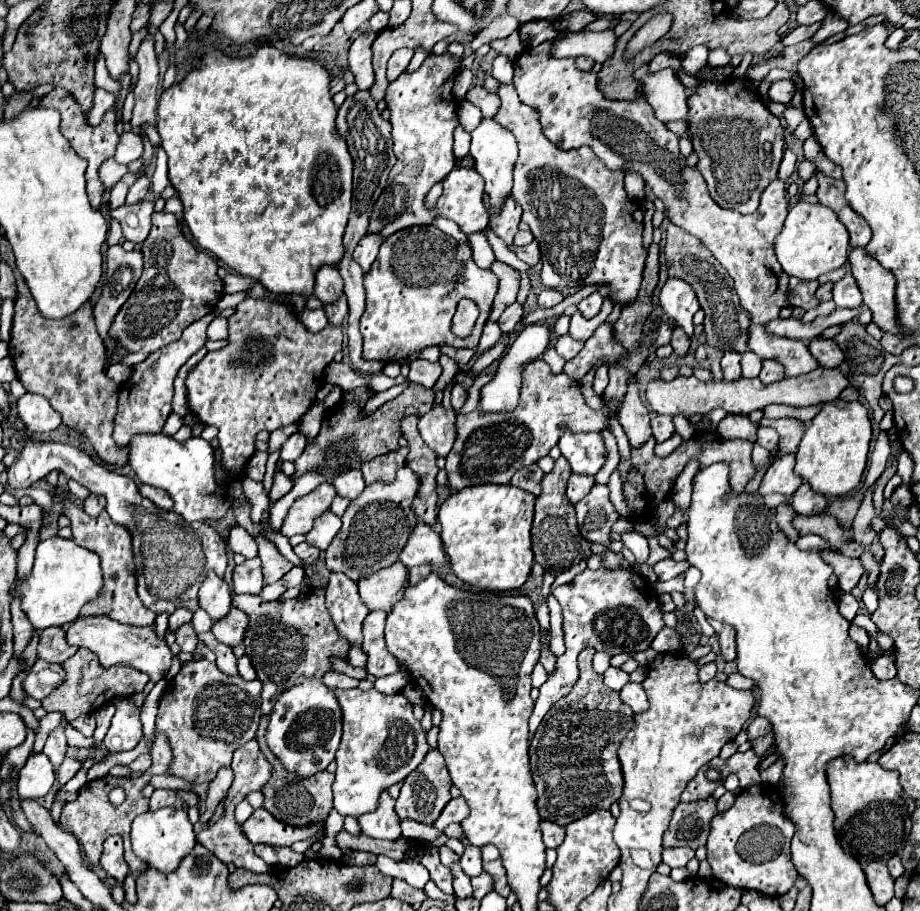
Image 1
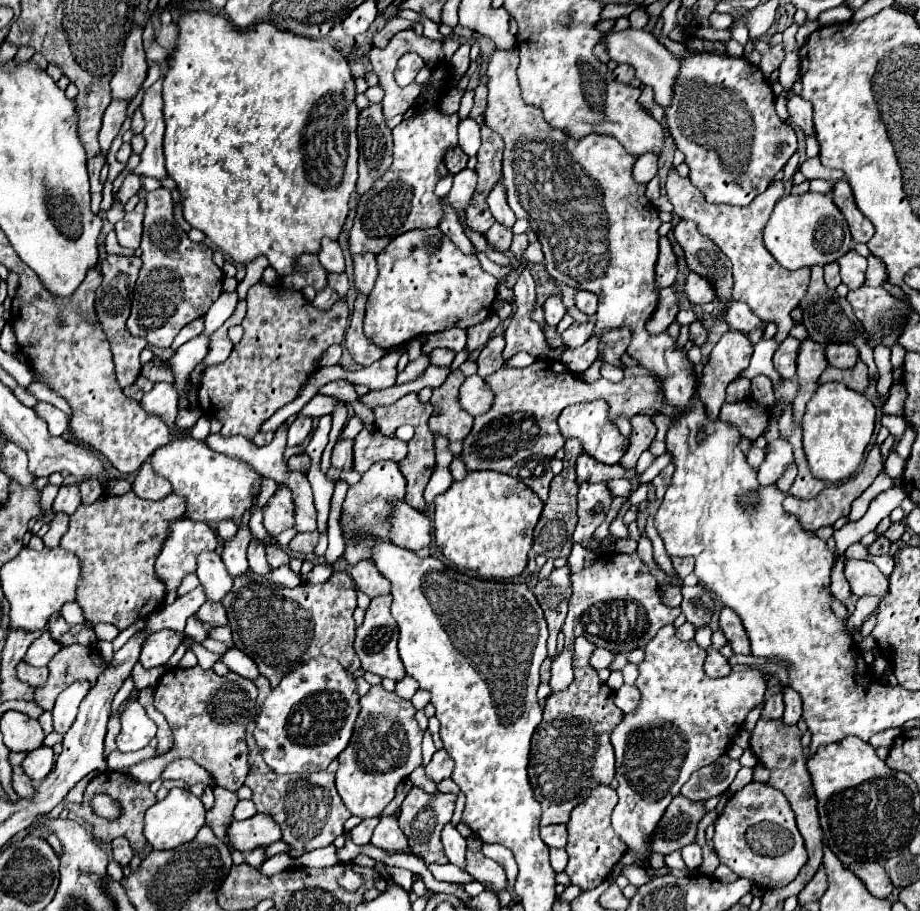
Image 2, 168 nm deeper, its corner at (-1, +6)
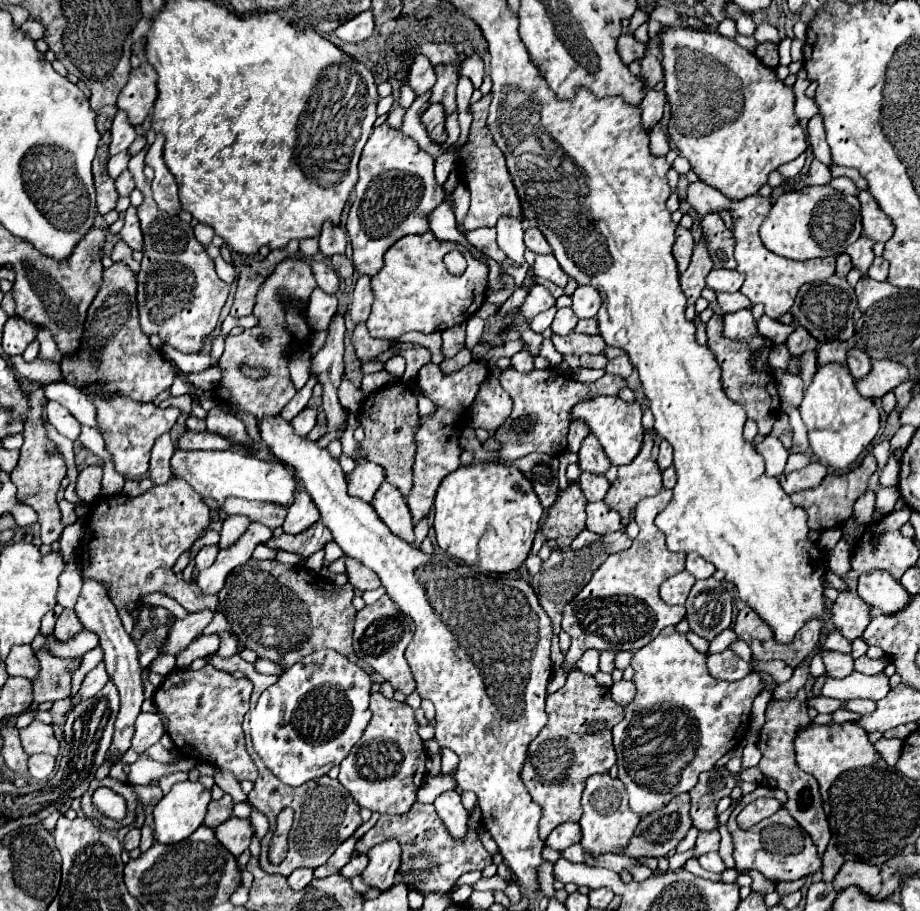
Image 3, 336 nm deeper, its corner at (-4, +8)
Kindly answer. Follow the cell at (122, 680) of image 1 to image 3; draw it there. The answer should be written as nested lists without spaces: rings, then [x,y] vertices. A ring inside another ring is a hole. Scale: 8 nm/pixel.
[[[36,652],[36,658],[40,660],[40,674],[32,680],[34,702],[42,704],[68,698],[72,690],[70,678],[80,668],[82,658],[60,660],[50,652]]]

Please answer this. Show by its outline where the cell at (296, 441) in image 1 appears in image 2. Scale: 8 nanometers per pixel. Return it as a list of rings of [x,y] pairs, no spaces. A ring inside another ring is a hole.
[[[299,416],[291,426],[289,426],[289,436],[287,436],[287,446],[297,446],[301,444],[309,432],[311,432],[311,418],[305,418],[305,416]]]

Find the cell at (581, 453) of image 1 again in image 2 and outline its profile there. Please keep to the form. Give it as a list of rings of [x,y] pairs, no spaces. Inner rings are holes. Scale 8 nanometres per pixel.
[[[593,400],[593,402],[573,404],[573,406],[567,406],[561,412],[561,416],[559,416],[559,428],[561,428],[561,434],[565,438],[579,438],[583,442],[583,450],[589,456],[593,456],[595,460],[599,460],[603,464],[617,464],[621,460],[621,456],[629,448],[629,438],[619,432],[617,424],[613,424],[609,420],[607,412],[609,412],[609,404],[605,400]]]

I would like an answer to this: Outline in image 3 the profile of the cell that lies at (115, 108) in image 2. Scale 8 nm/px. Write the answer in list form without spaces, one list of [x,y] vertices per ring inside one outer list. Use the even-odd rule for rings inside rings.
[[[118,110],[114,120],[112,120],[112,142],[110,142],[110,156],[120,154],[124,150],[128,150],[128,146],[132,144],[132,140],[136,138],[136,132],[132,128],[132,124],[126,118],[124,110]]]

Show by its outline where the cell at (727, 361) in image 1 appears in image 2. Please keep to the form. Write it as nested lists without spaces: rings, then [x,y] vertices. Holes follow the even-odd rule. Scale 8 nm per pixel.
[[[729,330],[721,336],[711,352],[709,364],[703,368],[703,378],[699,382],[699,398],[707,408],[707,414],[717,418],[719,408],[725,402],[725,388],[741,376],[749,366],[753,354],[753,344],[747,334]]]

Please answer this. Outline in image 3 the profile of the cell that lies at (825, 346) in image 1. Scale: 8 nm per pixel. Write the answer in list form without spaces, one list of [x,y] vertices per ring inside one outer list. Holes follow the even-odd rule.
[[[850,348],[848,350],[848,358],[846,358],[846,366],[848,366],[848,370],[850,370],[850,374],[854,378],[860,378],[860,376],[868,374],[870,358],[860,348]]]

